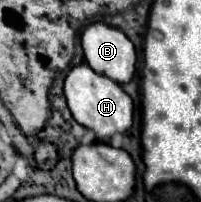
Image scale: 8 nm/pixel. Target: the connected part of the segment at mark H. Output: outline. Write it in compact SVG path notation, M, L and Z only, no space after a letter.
M87 63L75 65L67 73L63 93L65 93L65 101L67 101L67 107L73 115L73 119L79 125L93 131L97 141L101 141L101 143L109 143L109 139L115 133L125 133L133 123L133 101L131 101L131 97L121 89L119 83L107 79L105 75L95 73Z

